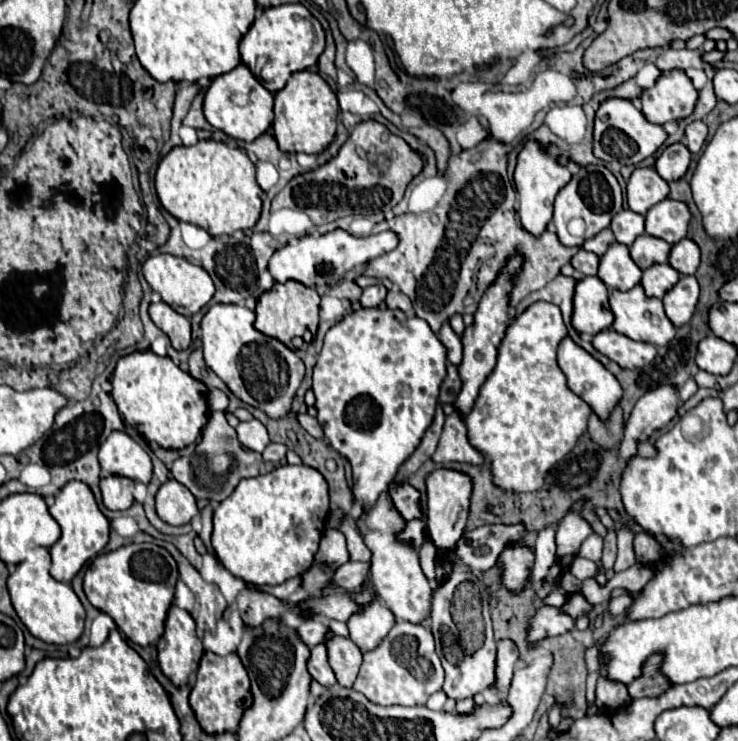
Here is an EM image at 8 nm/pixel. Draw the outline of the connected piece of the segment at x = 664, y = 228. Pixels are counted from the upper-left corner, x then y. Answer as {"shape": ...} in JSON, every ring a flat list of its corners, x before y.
{"shape":[[667,198,645,214,645,232,649,236,663,238,669,244,677,244,687,234,689,218,691,214,687,204]]}

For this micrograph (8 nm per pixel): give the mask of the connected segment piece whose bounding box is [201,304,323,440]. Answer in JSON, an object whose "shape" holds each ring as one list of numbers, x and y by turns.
{"shape":[[215,304,201,320,201,342,207,366,225,382,225,386,245,404,263,410,269,418,279,420,295,414,297,422,315,438,323,440,323,432,315,418,293,410,295,392,303,380,303,360,285,344,255,330,255,312,237,304]]}

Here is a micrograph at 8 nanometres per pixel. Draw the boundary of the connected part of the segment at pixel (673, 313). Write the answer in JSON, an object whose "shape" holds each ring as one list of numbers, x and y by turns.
{"shape":[[681,276,679,282,675,284,675,288,671,288,667,292,667,296,663,296,667,318,675,326,683,326,693,316,695,306,697,306,697,298,699,298,697,278,695,276]]}

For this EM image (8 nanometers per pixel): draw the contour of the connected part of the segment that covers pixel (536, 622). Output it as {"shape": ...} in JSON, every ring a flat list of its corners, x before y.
{"shape":[[537,606,535,614,527,622,527,644,533,646,547,636,559,636,569,632,575,620,555,606]]}

